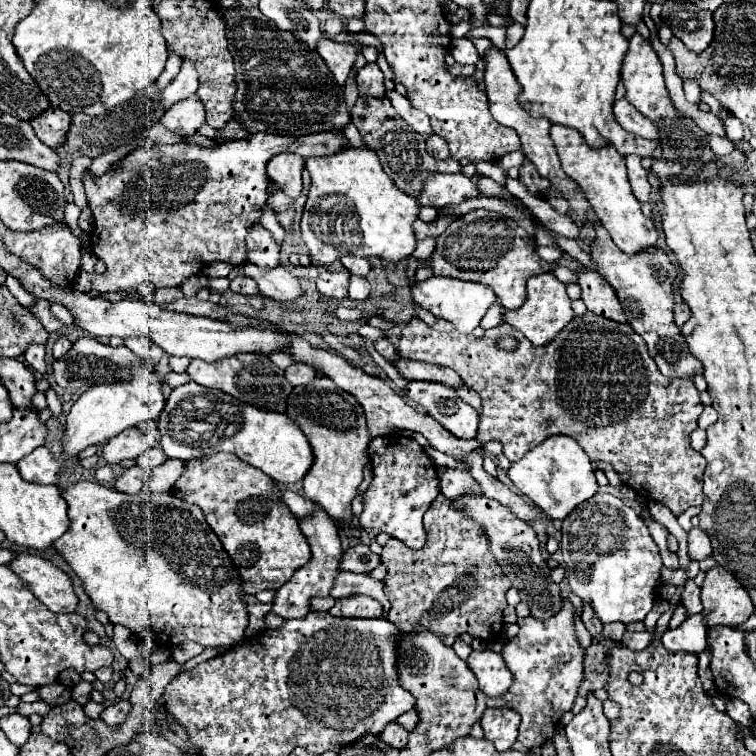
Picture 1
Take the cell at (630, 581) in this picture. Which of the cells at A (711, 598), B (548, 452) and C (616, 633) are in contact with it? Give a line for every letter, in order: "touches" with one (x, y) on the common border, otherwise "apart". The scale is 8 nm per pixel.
A: apart
B: touches (578, 505)
C: touches (615, 621)

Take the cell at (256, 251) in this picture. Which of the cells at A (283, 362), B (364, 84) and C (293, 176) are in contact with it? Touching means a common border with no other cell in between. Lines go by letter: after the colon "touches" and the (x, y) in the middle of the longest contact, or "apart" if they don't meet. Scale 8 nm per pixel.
A: apart
B: apart
C: apart

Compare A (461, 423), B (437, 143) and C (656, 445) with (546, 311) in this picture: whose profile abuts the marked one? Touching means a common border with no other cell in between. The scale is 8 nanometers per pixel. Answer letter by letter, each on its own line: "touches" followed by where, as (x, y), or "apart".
A: apart
B: apart
C: touches (529, 340)

